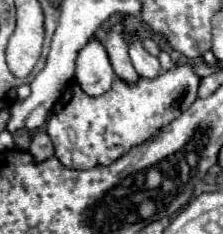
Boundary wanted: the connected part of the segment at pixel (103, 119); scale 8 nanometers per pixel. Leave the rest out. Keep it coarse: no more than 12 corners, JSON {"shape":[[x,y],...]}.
{"shape":[[179,64],[87,96],[77,82],[47,134],[75,170],[111,164],[197,100]]}

